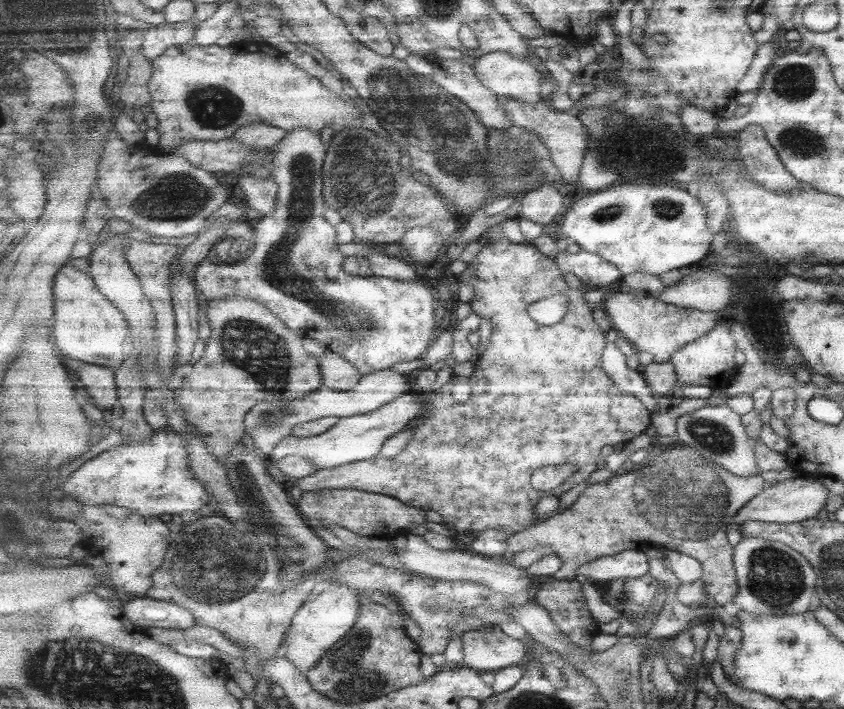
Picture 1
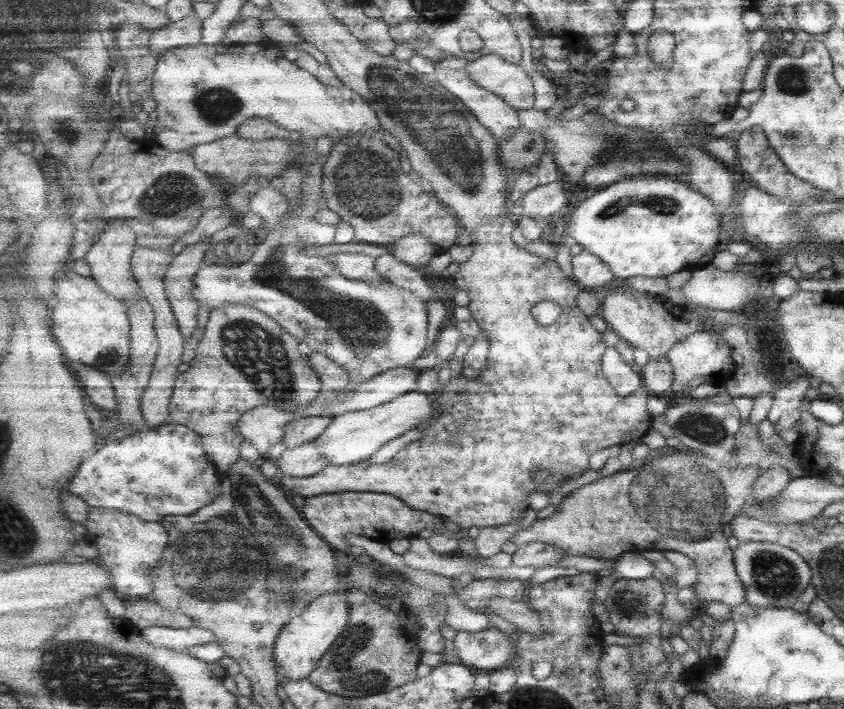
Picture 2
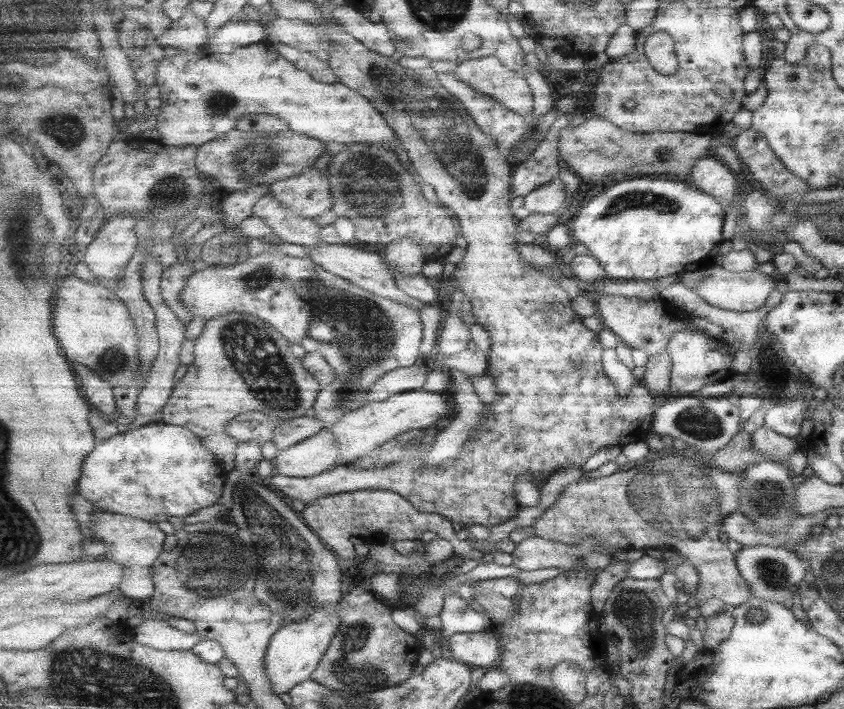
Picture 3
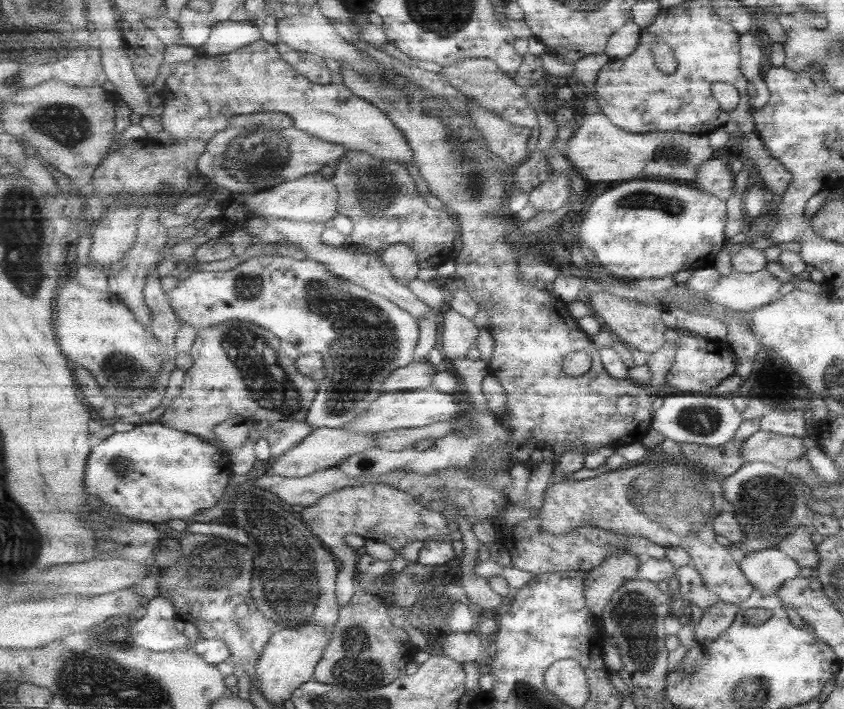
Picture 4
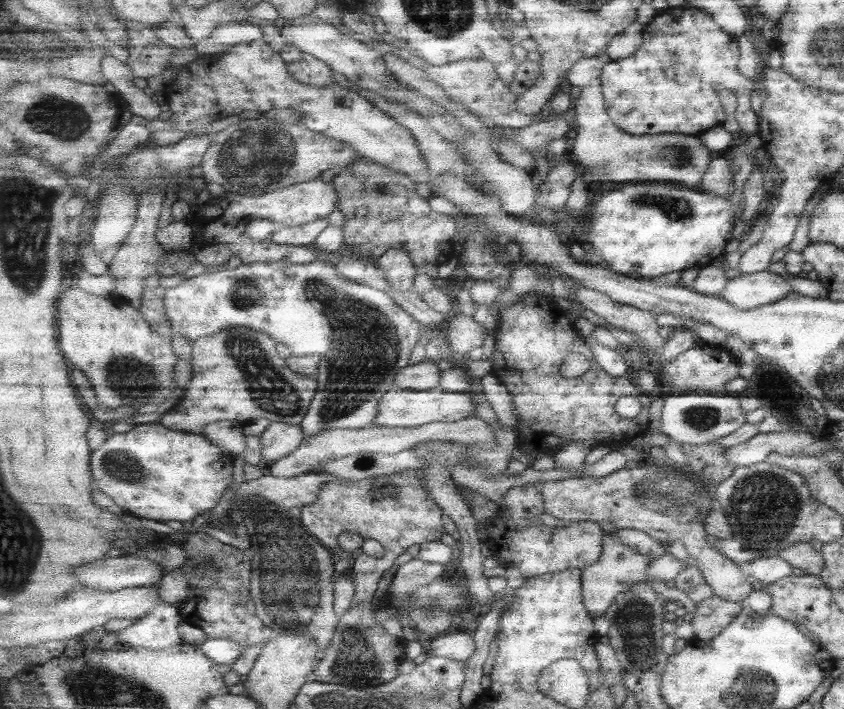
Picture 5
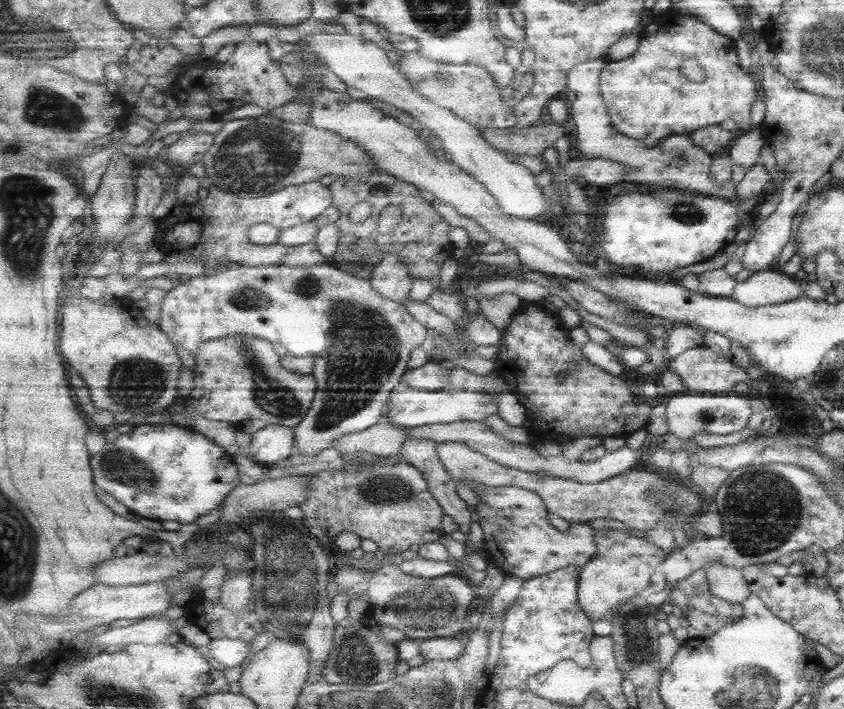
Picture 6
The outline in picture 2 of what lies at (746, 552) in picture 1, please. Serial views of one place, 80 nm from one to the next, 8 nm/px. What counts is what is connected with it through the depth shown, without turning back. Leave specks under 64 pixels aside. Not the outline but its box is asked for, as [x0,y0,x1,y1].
[733,542,814,608]

